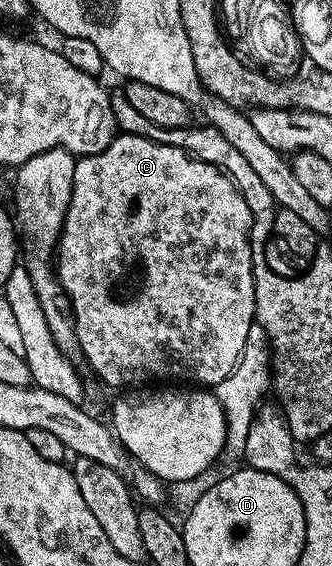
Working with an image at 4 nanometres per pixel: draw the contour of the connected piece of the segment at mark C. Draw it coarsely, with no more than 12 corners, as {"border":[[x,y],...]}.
{"border":[[181,147],[77,159],[55,248],[107,386],[233,372],[253,214]]}

